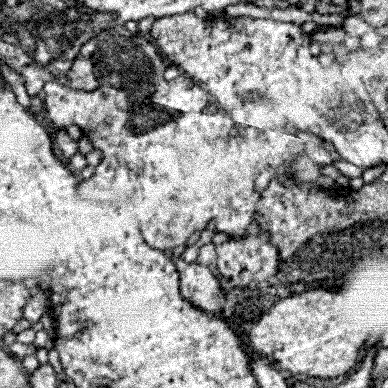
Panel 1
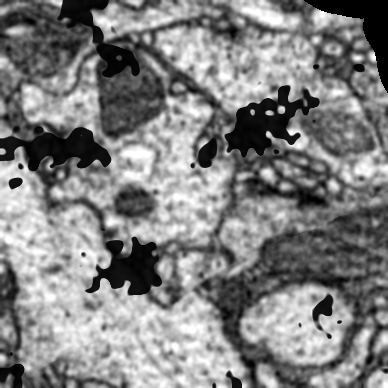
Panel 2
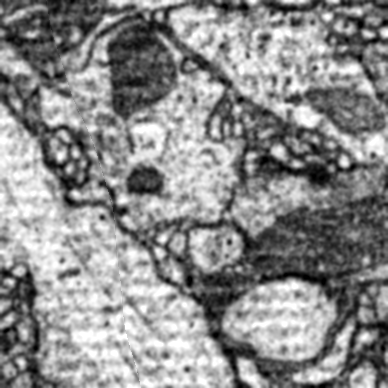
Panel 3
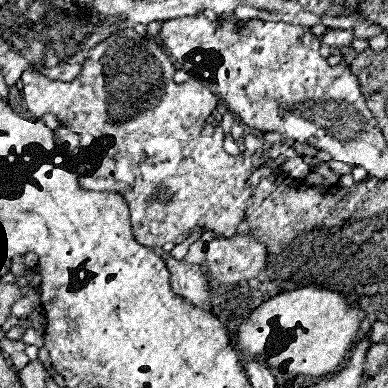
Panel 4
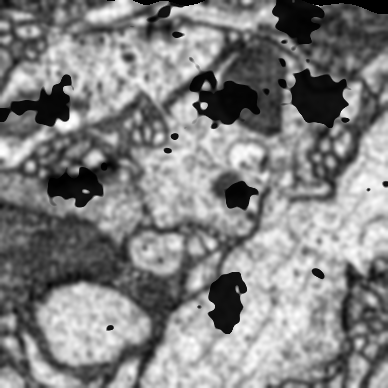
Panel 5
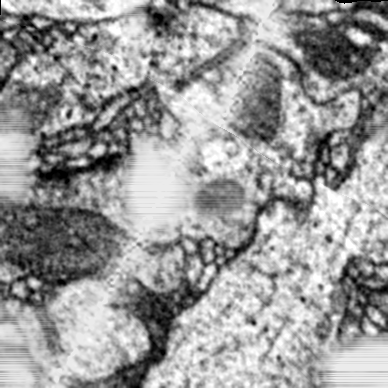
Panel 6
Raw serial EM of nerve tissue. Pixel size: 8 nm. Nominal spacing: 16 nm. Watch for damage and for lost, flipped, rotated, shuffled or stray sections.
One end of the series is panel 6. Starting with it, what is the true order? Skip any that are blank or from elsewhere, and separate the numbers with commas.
6, 2, 3, 5, 4, 1

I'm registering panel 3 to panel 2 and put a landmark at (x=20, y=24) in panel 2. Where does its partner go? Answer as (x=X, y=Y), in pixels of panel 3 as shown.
(x=38, y=28)

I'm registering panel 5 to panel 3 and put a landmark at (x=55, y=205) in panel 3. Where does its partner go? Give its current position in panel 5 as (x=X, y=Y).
(x=345, y=199)

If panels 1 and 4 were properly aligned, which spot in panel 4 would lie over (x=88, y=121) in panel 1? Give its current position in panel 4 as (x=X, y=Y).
(x=66, y=110)

